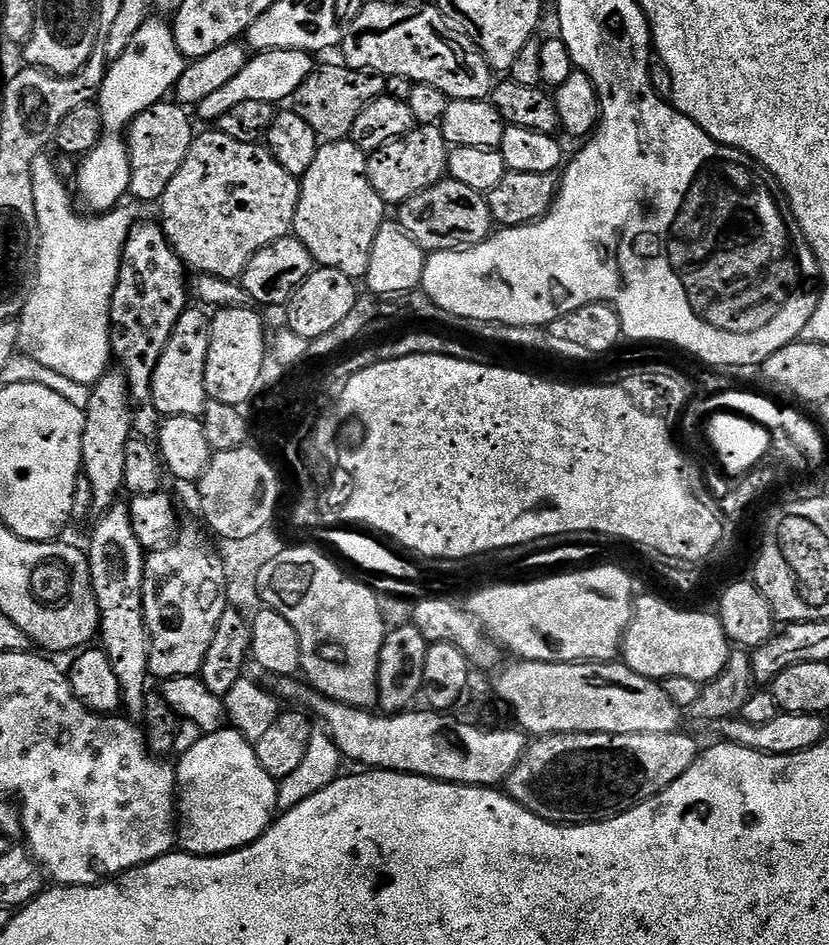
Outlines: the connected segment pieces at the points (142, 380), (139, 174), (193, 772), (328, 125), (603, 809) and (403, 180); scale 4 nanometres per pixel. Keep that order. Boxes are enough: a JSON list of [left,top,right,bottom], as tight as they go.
[[108,222,190,438],[126,102,194,202],[175,730,278,856],[290,62,385,141],[506,731,701,824],[368,124,450,206]]

